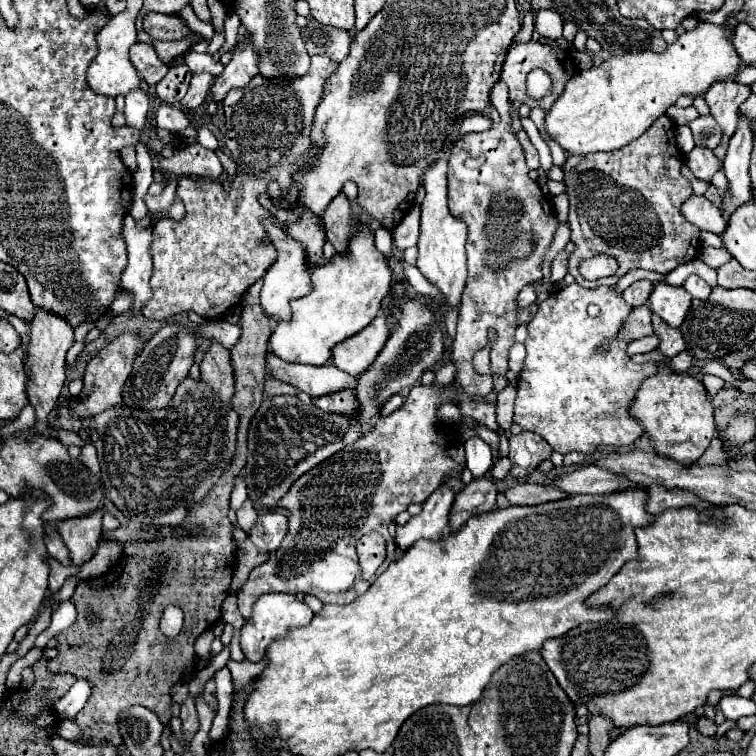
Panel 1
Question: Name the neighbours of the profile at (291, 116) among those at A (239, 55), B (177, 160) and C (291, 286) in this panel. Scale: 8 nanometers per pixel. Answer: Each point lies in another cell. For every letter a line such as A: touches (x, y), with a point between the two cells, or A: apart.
A: touches (240, 87)
B: touches (199, 177)
C: touches (272, 240)

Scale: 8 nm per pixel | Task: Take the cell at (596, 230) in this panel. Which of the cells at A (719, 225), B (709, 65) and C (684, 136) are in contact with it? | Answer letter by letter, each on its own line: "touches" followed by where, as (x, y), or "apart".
A: touches (685, 217)
B: touches (620, 147)
C: touches (676, 140)

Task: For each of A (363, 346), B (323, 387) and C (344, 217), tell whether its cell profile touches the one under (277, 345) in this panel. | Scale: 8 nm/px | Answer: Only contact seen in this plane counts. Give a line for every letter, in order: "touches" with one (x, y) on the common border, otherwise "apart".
A: touches (353, 335)
B: touches (296, 362)
C: touches (347, 244)

